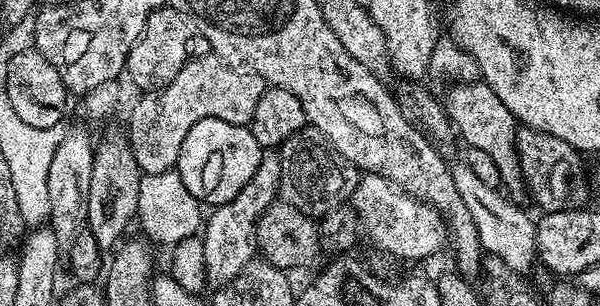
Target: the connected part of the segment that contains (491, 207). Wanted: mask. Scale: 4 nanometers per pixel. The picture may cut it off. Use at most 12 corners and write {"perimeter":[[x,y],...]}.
{"perimeter":[[466,163],[453,182],[487,256],[527,274],[536,221]]}

